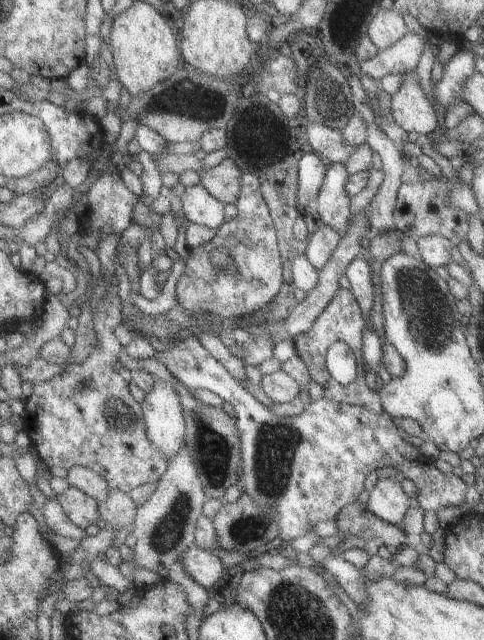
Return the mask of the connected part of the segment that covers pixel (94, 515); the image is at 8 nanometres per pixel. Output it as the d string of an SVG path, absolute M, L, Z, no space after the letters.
M70 486L59 495L59 499L73 523L83 529L91 527L93 523L102 519L97 498L90 496L78 487Z

